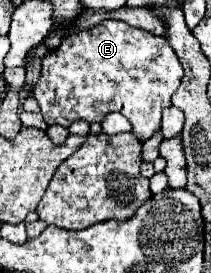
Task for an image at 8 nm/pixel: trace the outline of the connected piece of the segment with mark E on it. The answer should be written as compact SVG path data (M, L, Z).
M106 20L98 24L98 28L70 34L58 48L44 56L42 74L38 84L32 88L32 96L38 100L40 112L44 114L44 120L50 126L60 124L68 128L74 120L102 122L106 114L120 112L130 120L132 132L142 142L160 130L160 114L164 108L170 106L170 98L180 86L182 74L182 66L174 50L166 44L166 38L142 28L128 26L120 20Z

